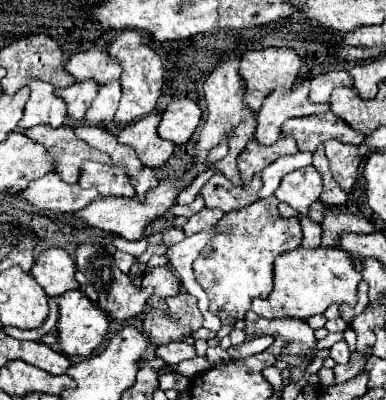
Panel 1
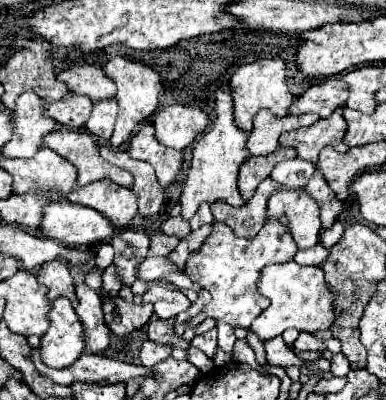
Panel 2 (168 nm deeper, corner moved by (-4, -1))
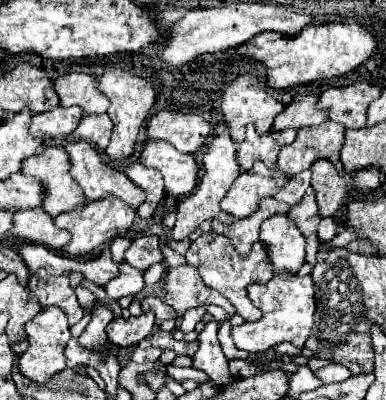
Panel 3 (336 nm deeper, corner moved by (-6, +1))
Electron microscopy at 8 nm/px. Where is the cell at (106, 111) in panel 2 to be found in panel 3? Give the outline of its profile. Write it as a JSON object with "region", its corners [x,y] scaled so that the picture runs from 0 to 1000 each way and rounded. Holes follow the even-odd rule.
{"region":[[[277,283],[220,288],[205,308],[205,318],[194,323],[189,343],[231,353],[231,358],[251,363],[256,373],[272,373],[282,358],[282,343],[288,343],[288,323],[293,323],[293,303],[282,298]]]}

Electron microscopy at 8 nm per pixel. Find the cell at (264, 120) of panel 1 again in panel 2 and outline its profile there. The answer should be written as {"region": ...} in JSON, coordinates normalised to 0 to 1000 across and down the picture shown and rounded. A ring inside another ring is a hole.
{"region":[[[676,278],[655,298],[655,323],[640,348],[640,378],[645,388],[697,388],[723,368],[723,343],[728,333],[801,318],[821,303],[826,293],[811,283],[795,288],[738,288],[728,298],[707,293],[697,278]]]}

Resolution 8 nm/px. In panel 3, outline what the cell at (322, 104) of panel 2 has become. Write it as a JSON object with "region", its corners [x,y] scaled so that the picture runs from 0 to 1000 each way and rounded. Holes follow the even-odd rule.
{"region":[[[816,233],[790,238],[775,253],[759,253],[712,293],[707,323],[728,328],[749,318],[780,323],[780,318],[832,313],[837,303],[847,303],[847,273],[821,273],[821,253],[826,253],[826,238]]]}

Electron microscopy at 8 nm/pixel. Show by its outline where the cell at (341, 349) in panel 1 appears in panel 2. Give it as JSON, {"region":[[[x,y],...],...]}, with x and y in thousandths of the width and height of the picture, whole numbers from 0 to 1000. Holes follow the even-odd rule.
{"region":[[[878,883],[878,888],[863,893],[863,903],[858,903],[858,933],[868,943],[899,943],[899,933],[904,933],[904,903],[899,903],[899,893],[889,883]]]}

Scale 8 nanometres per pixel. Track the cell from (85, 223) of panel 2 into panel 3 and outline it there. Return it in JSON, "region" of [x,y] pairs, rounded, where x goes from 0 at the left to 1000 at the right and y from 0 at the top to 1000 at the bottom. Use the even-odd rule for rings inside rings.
{"region":[[[106,518],[44,528],[44,538],[39,538],[39,563],[34,563],[28,583],[18,583],[18,588],[49,593],[49,598],[80,603],[80,608],[106,608],[106,613],[137,618],[137,623],[158,623],[158,618],[168,618],[168,613],[184,603],[184,583],[179,583],[174,573],[153,573],[153,568],[142,563],[142,548],[137,548],[132,538],[122,538]]]}

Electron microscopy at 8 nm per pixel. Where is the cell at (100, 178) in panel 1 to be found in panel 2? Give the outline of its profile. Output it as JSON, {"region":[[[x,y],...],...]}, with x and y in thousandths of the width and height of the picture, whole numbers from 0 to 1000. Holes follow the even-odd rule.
{"region":[[[282,448],[199,468],[199,478],[184,478],[174,498],[184,508],[251,523],[298,573],[324,568],[355,533],[350,483],[288,458]]]}

